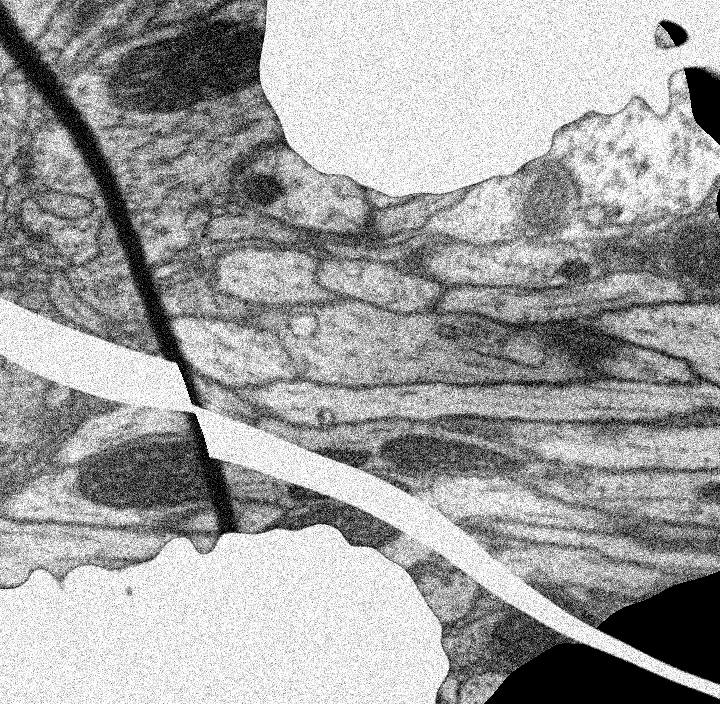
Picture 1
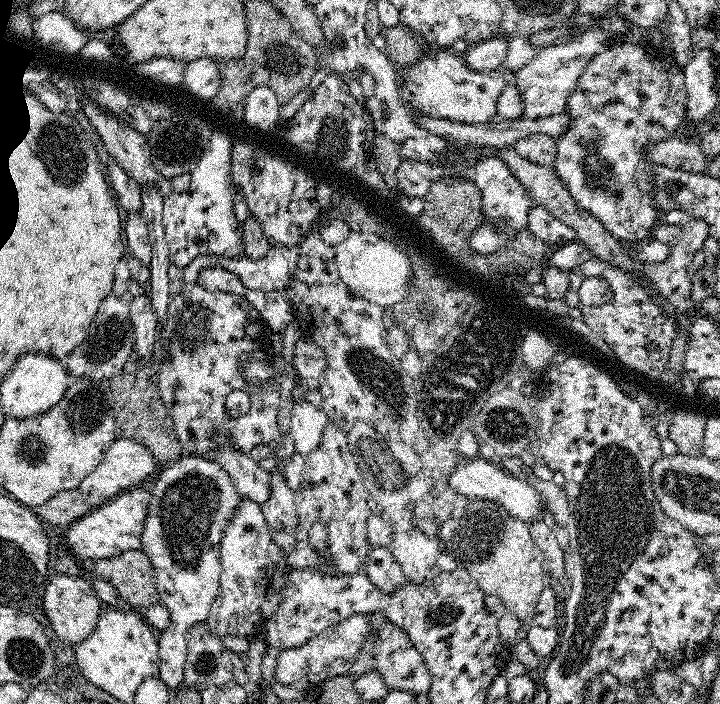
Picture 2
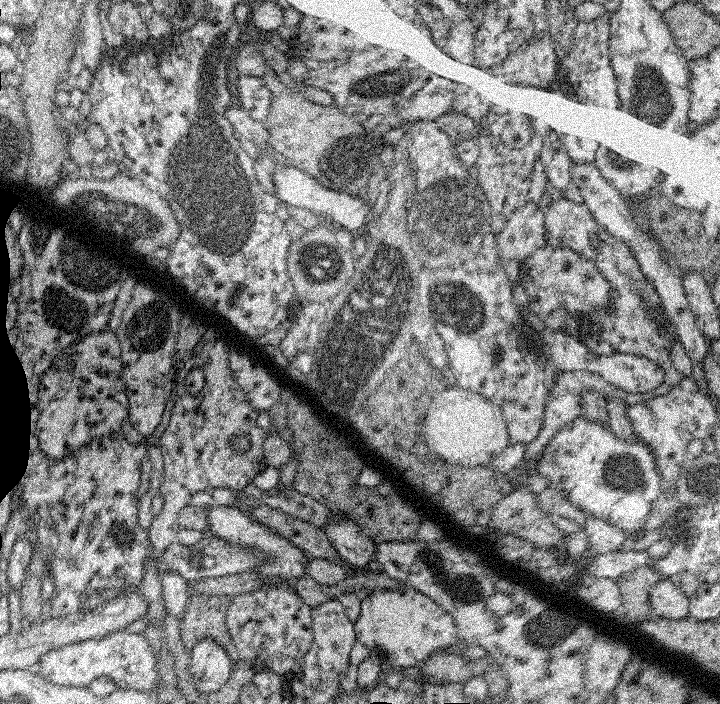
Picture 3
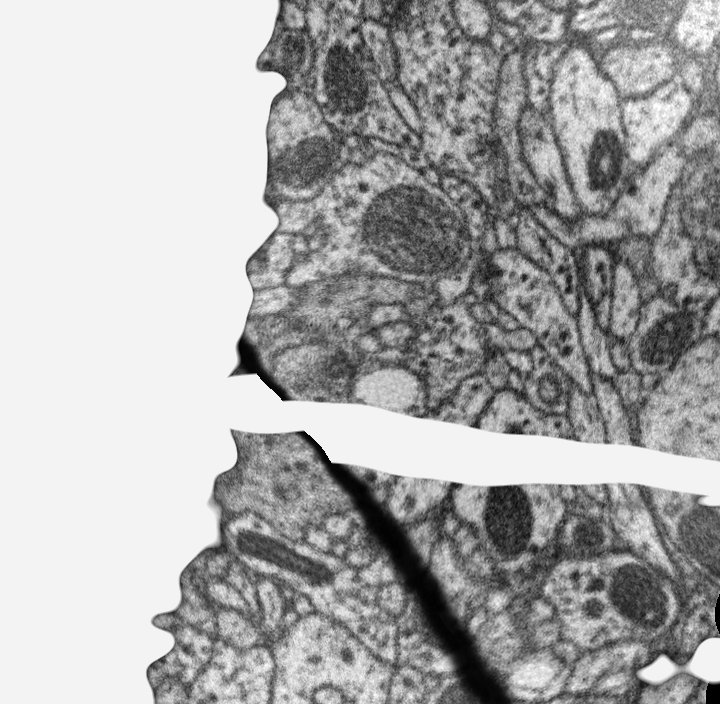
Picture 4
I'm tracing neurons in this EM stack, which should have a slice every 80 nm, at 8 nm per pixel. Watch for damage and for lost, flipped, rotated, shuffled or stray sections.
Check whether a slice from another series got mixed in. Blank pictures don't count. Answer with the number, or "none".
1

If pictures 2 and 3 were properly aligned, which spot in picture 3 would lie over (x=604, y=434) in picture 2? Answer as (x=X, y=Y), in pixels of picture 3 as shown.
(x=235, y=261)

